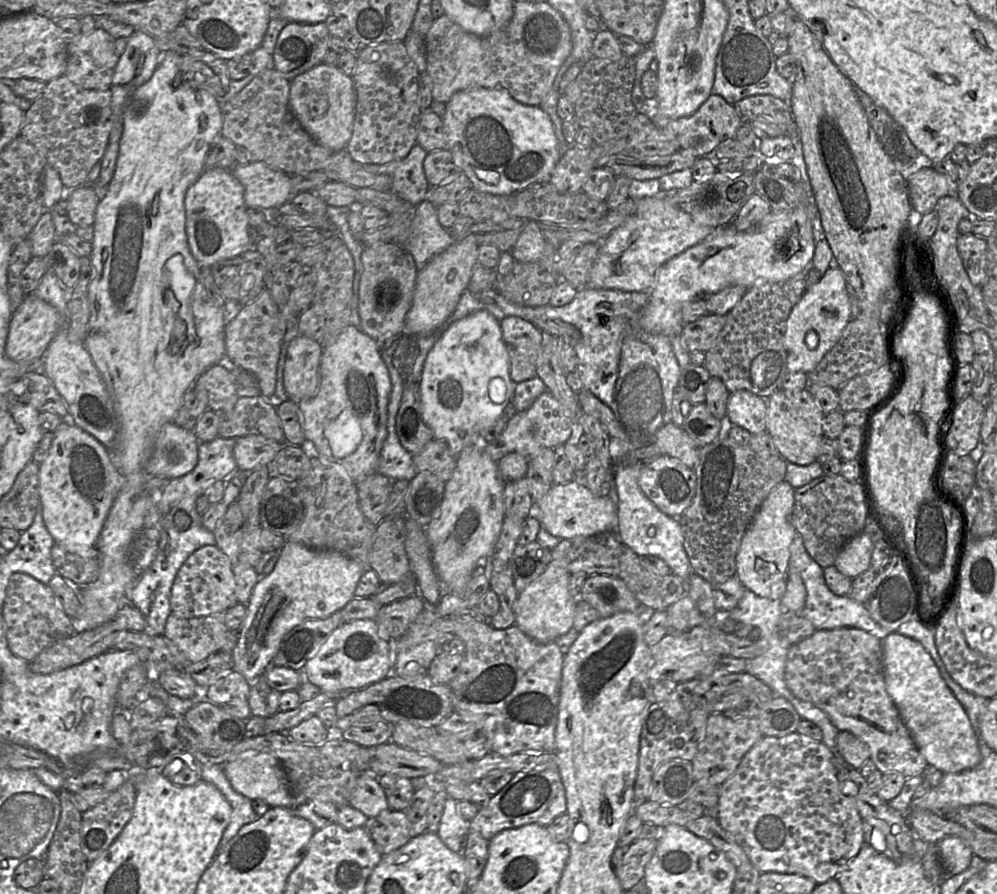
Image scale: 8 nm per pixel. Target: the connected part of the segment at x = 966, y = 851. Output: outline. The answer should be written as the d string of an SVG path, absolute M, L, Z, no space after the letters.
M945 837L934 845L943 871L948 876L965 871L972 860L971 848L958 837Z

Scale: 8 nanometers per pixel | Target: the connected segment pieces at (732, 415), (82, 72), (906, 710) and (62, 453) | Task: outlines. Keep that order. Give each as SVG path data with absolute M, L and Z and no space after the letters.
M737 390L729 394L727 418L733 424L751 434L766 431L766 399L747 390Z
M102 28L81 32L68 41L65 76L73 83L93 90L110 89L115 67L120 55L115 52L115 38Z
M894 632L883 639L882 653L887 693L928 765L944 774L976 767L981 752L971 722L926 649L918 641Z
M63 420L39 469L43 519L55 543L81 557L92 555L123 484L124 476L112 463L109 449L70 420Z

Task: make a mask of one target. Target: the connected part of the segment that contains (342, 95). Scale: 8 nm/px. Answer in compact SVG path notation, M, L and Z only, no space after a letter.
M318 64L291 80L289 106L302 128L319 144L334 152L346 148L353 133L356 109L352 77L337 66Z

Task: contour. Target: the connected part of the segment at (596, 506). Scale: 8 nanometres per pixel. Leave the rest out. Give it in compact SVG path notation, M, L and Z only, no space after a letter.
M577 481L553 484L534 504L540 509L541 527L561 540L587 537L608 530L617 531L617 505L609 496L596 496Z

